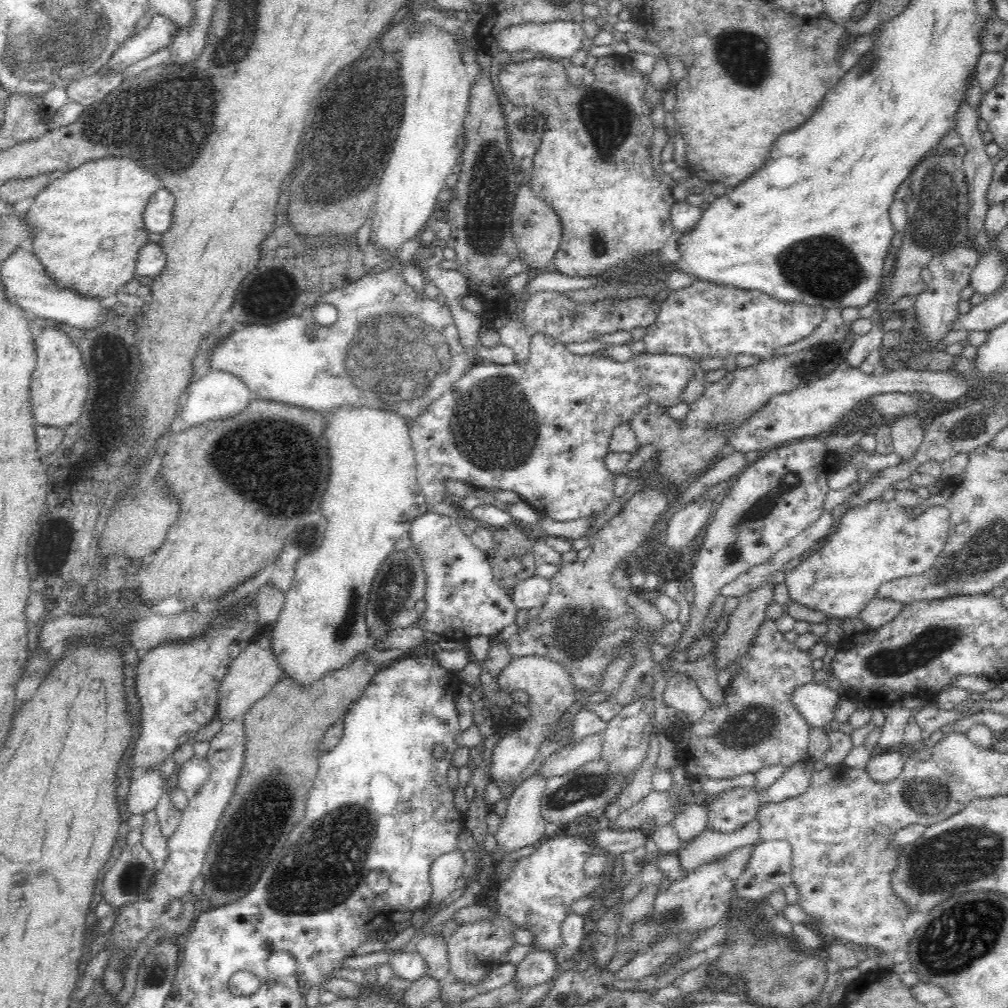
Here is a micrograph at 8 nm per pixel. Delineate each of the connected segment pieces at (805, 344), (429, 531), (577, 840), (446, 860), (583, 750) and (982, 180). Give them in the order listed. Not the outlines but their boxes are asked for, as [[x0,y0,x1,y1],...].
[[772,308,847,356],[409,511,520,642],[498,832,605,952],[428,849,465,908],[537,733,602,779],[956,102,995,231]]

